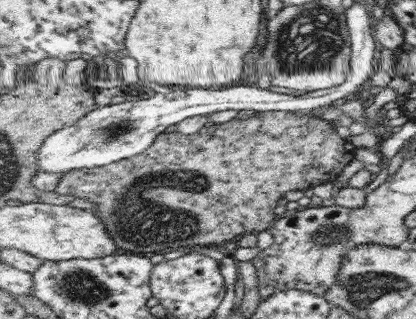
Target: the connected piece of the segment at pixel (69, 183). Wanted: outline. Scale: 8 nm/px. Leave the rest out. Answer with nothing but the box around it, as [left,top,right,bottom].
[56,111,356,255]

